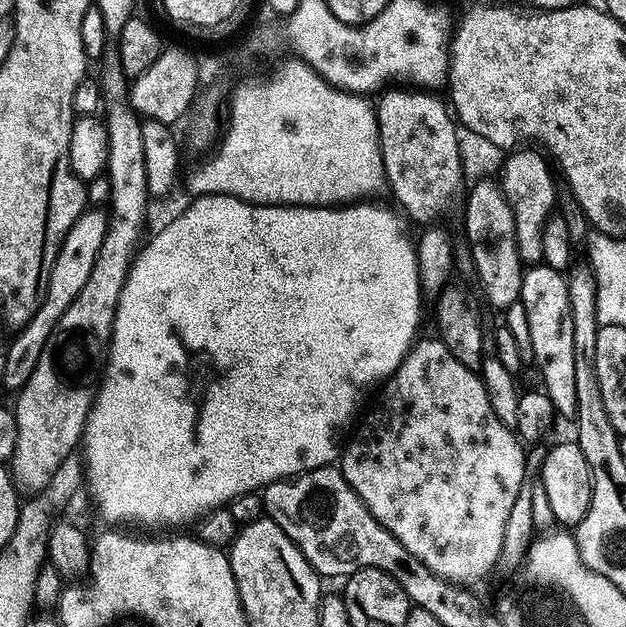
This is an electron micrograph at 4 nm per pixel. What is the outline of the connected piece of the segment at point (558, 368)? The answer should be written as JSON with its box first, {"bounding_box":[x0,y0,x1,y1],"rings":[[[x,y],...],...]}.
{"bounding_box":[519,263,578,419],"rings":[[[536,263],[524,270],[519,301],[526,307],[532,340],[532,361],[540,368],[540,377],[544,380],[543,392],[547,393],[560,417],[562,415],[572,419],[578,412],[578,387],[574,387],[574,324],[567,289],[568,278],[561,270]]]}

